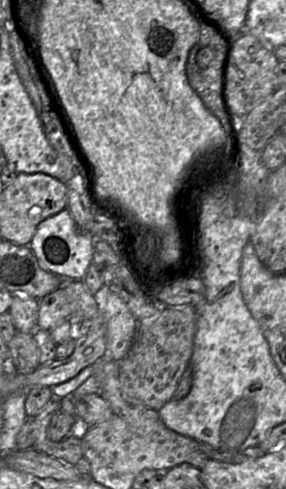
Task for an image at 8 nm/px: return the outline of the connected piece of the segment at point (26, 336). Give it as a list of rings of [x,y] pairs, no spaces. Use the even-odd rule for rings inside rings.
[[[17,332],[8,347],[11,362],[15,363],[18,373],[30,374],[41,365],[33,333]]]

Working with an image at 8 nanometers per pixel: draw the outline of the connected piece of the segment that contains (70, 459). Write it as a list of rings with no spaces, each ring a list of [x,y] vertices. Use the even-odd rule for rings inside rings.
[[[52,399],[37,415],[32,418],[35,422],[34,444],[32,449],[45,453],[67,465],[75,466],[84,457],[81,438],[72,434],[59,442],[51,441],[47,429],[53,415],[61,408],[61,399]]]

